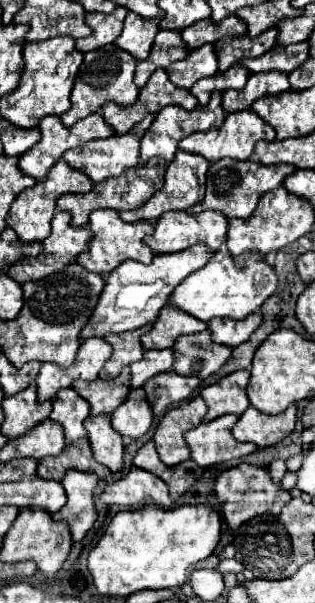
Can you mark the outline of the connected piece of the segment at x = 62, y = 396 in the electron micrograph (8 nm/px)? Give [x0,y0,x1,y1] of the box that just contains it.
[50,387,90,443]

